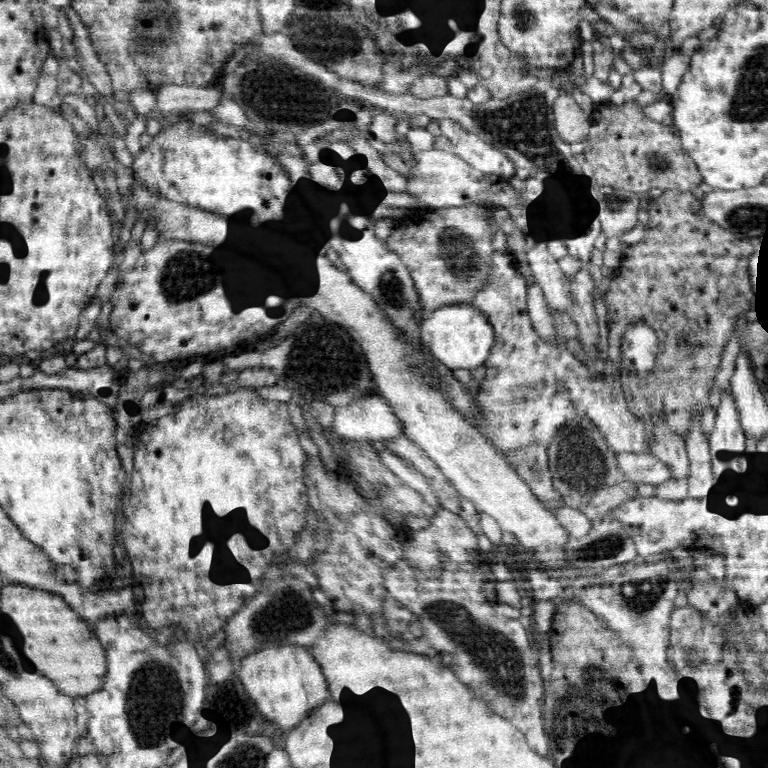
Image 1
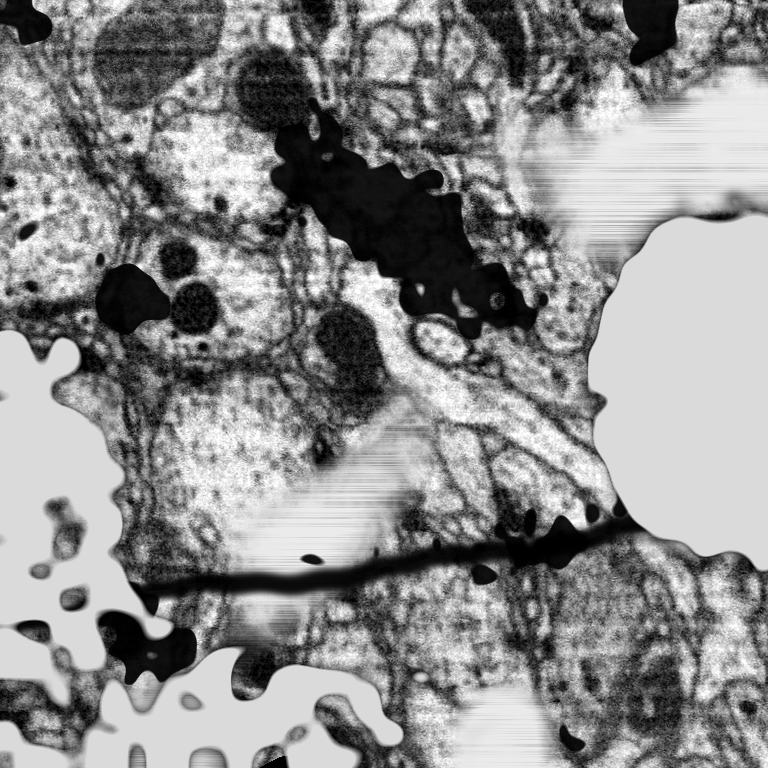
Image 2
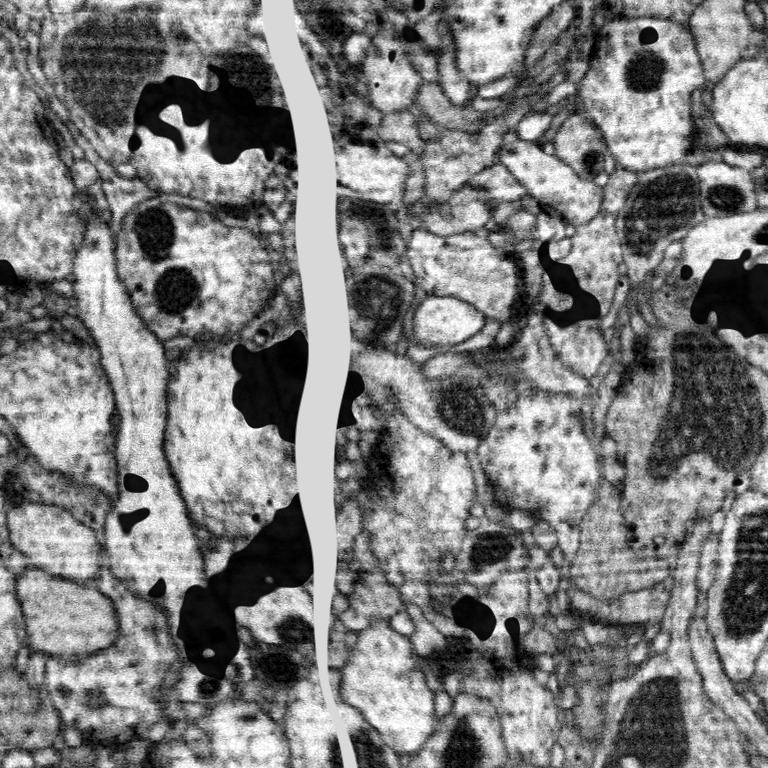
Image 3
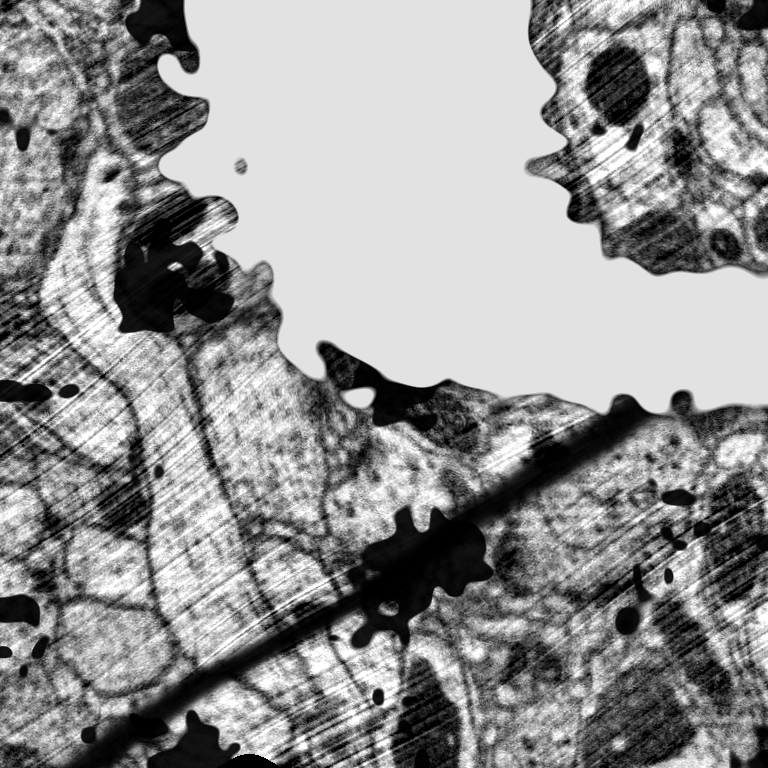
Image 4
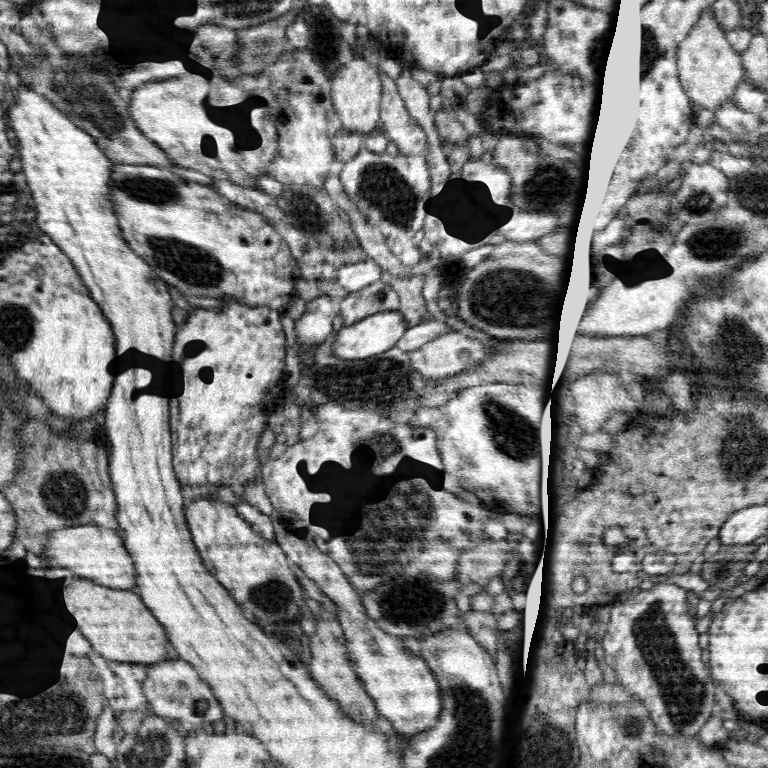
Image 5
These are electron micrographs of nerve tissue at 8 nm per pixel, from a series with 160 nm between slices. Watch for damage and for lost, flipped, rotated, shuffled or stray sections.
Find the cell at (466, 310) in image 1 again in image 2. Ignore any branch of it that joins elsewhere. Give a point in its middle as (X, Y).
(442, 341)

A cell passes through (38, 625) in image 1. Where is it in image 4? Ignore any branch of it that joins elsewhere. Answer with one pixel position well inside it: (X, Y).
(123, 650)

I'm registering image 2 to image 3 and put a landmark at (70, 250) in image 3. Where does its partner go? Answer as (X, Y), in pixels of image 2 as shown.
(82, 253)

